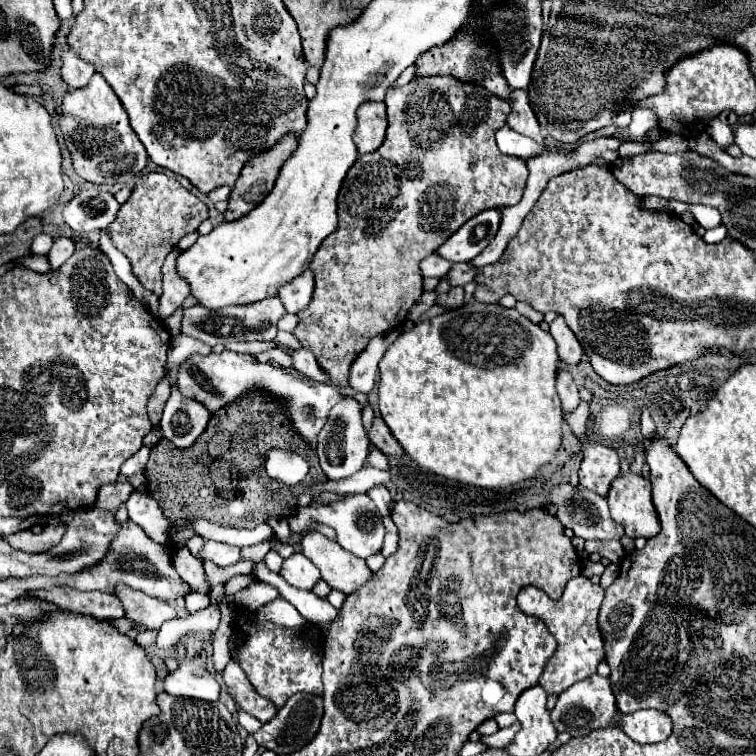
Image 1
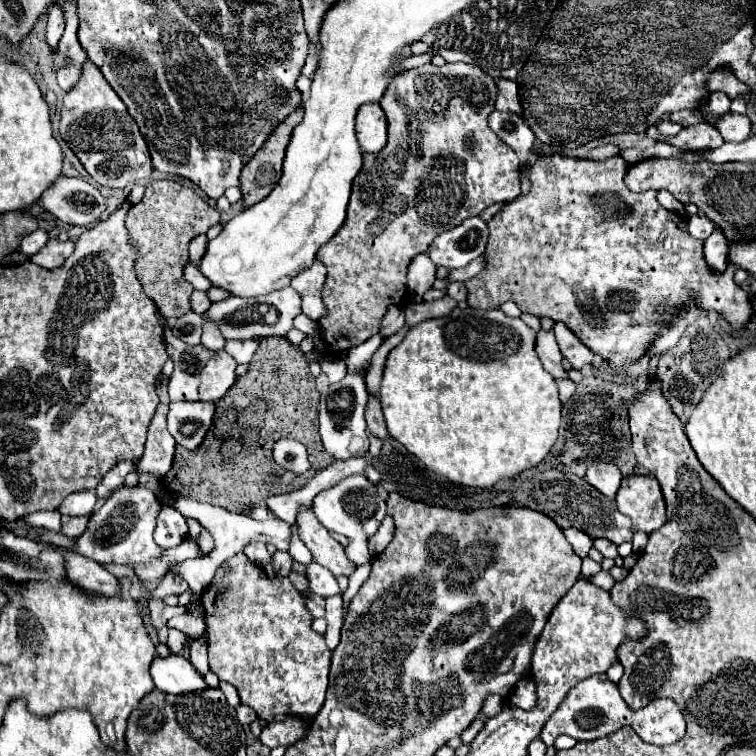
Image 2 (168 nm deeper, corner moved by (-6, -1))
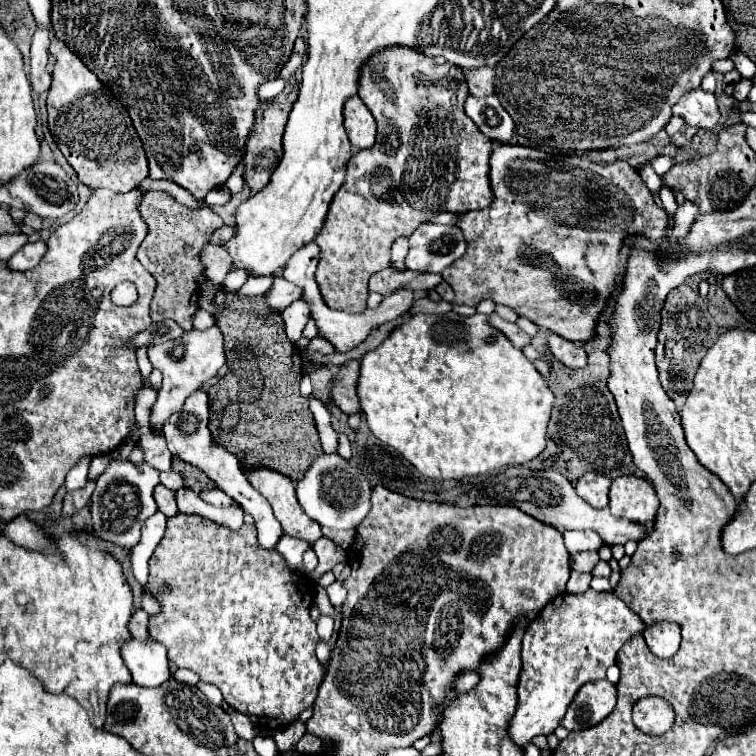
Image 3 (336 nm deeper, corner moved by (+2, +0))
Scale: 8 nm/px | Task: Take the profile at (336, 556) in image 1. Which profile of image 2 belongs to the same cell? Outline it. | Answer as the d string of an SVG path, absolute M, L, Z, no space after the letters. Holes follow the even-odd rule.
M301 509L297 515L299 523L299 535L307 549L313 555L313 561L327 567L335 577L339 575L351 575L355 571L355 563L351 563L345 555L345 549L339 541L335 541L329 531L317 521L311 509Z

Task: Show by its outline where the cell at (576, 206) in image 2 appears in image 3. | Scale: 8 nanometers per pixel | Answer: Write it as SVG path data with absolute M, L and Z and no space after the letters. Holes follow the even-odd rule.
M495 144L489 178L495 194L491 206L457 216L457 226L467 238L467 252L441 272L443 280L455 292L453 304L475 308L481 300L489 298L565 340L591 340L595 336L597 316L607 306L607 296L621 276L617 254L623 238L643 234L659 246L665 240L665 228L669 224L665 210L653 202L639 172L627 162L599 166L579 156L551 156L529 146Z

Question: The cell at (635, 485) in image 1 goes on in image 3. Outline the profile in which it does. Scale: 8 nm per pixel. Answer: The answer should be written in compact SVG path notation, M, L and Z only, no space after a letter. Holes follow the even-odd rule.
M619 476L609 490L609 508L615 516L633 522L653 522L659 502L649 480L637 476Z

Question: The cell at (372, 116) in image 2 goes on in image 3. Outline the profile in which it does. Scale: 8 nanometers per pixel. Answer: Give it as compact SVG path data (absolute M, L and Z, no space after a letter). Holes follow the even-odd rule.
M357 94L345 102L343 116L351 144L355 148L371 148L375 144L375 118Z

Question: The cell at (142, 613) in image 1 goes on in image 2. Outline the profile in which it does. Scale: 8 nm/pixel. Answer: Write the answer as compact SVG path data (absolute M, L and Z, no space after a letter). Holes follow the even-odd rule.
M65 553L67 559L67 577L71 581L75 581L77 585L107 595L107 597L115 597L119 595L119 579L115 575L111 575L103 565L83 557L83 555L73 555L73 553Z

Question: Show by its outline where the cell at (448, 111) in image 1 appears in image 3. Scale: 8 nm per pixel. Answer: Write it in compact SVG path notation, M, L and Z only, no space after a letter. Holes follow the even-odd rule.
M391 46L391 50L381 50L375 58L371 58L371 62L363 64L363 74L359 74L359 90L357 90L357 94L365 102L365 106L371 110L375 120L377 120L377 142L373 144L373 148L359 150L357 154L351 156L343 186L335 194L335 200L331 200L331 208L329 208L327 218L323 222L323 230L319 230L319 234L315 238L317 244L321 246L321 260L319 260L317 274L315 274L319 290L321 290L321 296L323 296L325 304L331 310L343 310L343 312L351 312L351 314L363 312L367 308L367 282L369 282L369 278L375 272L391 266L391 244L399 236L411 236L413 230L419 224L427 222L435 214L479 210L479 208L487 208L491 204L491 200L493 200L491 186L489 186L489 174L487 174L487 162L489 162L493 144L491 144L491 140L485 134L479 132L475 122L463 110L463 102L469 96L469 90L467 90L467 82L463 80L463 70L459 66L453 66L449 62L447 64L435 64L435 60L431 56L419 54L417 50L409 50L409 46Z

